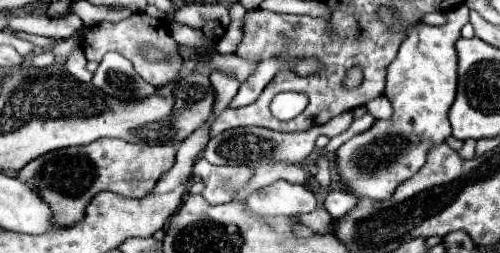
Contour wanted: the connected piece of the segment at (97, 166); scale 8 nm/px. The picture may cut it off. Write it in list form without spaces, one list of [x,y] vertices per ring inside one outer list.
[[[102,138],[86,146],[60,148],[42,158],[36,158],[18,172],[18,178],[28,186],[40,190],[40,194],[50,202],[58,222],[72,226],[80,222],[86,214],[86,206],[98,192],[116,192],[128,198],[140,198],[154,190],[158,178],[174,166],[176,148],[174,146],[148,146],[132,144],[116,138]]]

